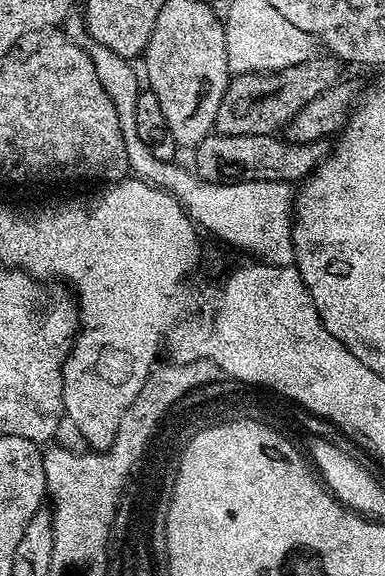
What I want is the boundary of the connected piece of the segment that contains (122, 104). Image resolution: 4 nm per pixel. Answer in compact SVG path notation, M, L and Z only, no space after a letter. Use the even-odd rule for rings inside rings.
M91 41L88 46L88 53L92 64L96 68L96 76L108 92L112 104L116 108L116 116L120 116L120 128L124 136L124 148L128 152L129 173L135 178L140 178L144 182L151 182L153 186L159 186L160 189L168 191L173 198L182 206L186 202L186 190L206 190L206 179L195 172L193 169L178 166L177 161L165 162L156 160L152 152L148 152L148 147L140 141L140 136L136 136L136 100L140 93L140 74L133 70L131 63L127 59L116 56L108 48L104 48L99 42ZM180 182L186 182L186 190L178 190Z

